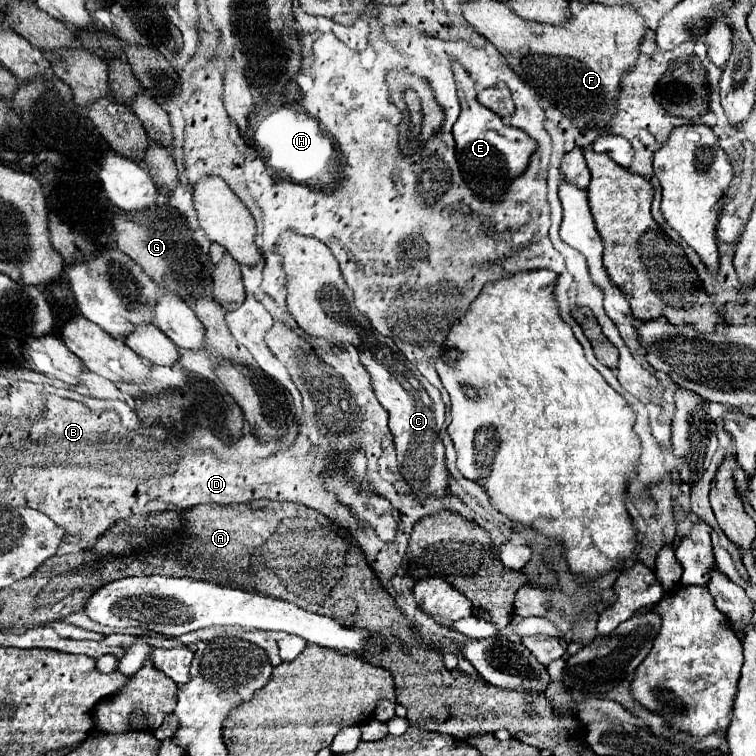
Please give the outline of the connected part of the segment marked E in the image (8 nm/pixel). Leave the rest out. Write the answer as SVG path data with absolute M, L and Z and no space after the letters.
M456 65L454 75L458 83L458 97L460 97L462 111L460 111L458 121L452 127L452 133L456 139L456 159L460 159L462 175L468 187L480 199L502 199L506 195L508 181L528 171L530 159L536 153L538 145L522 129L506 125L500 119L500 117L508 117L514 113L514 103L510 99L510 89L506 87L506 83L496 83L480 91L476 99L476 85L470 79L470 75L460 65Z

